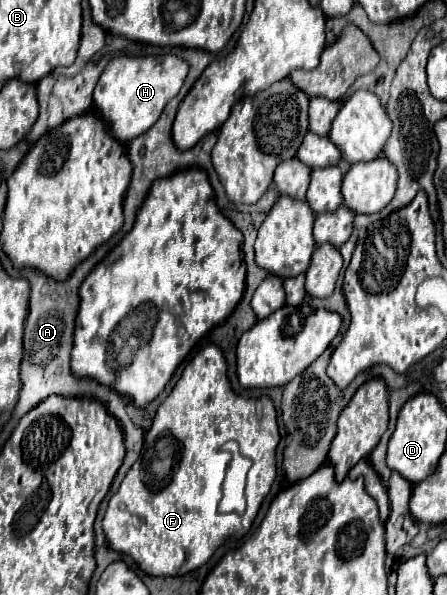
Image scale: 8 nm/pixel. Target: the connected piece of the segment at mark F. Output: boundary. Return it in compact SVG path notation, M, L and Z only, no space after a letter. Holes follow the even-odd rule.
M216 344L206 346L186 364L174 390L160 404L154 424L146 432L142 456L128 470L118 492L108 502L102 528L110 548L132 556L138 568L150 576L182 576L186 572L200 568L202 564L208 562L208 558L226 538L242 538L250 530L252 520L276 476L274 450L278 442L280 434L272 400L266 396L254 400L234 394L226 376L226 360L222 356L222 350ZM228 440L238 440L240 452L252 460L246 490L248 506L242 516L218 512L218 502L222 498L224 468L228 466L226 452L220 452L220 448Z

